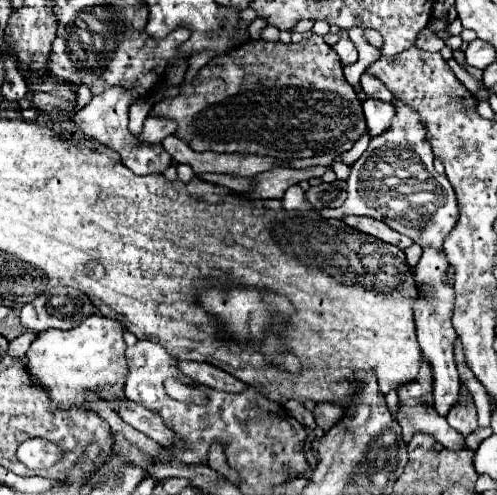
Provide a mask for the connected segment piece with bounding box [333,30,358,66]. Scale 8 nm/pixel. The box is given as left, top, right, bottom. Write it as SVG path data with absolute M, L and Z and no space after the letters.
M341 30L339 36L341 36L341 40L333 46L333 50L339 54L341 66L349 66L349 64L357 62L358 51L357 48L355 48L355 44L349 40L349 36L347 36L345 30Z

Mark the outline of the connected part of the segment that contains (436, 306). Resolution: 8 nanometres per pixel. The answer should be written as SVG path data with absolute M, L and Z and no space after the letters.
M435 248L423 250L423 256L415 268L415 282L419 282L419 298L413 304L417 340L419 340L423 354L427 356L427 360L433 366L433 378L435 378L433 404L435 404L435 408L445 408L445 410L449 410L449 406L453 406L457 402L457 394L461 388L459 372L457 372L457 366L453 360L453 342L455 342L457 334L451 324L451 312L453 312L455 292L453 292L453 286L447 282L447 276L445 276L447 268L449 268L449 264L447 264L447 256L443 250L435 250Z

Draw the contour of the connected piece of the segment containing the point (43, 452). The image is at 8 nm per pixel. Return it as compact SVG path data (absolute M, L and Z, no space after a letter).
M27 440L19 446L17 456L19 460L27 466L27 468L49 468L53 466L49 462L49 444L45 444L47 440Z

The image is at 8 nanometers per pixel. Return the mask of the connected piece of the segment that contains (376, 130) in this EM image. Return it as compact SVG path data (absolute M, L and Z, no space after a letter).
M365 98L363 100L363 112L365 112L365 120L369 126L369 134L377 136L381 132L385 132L395 116L395 110L389 102L377 100L377 98Z

